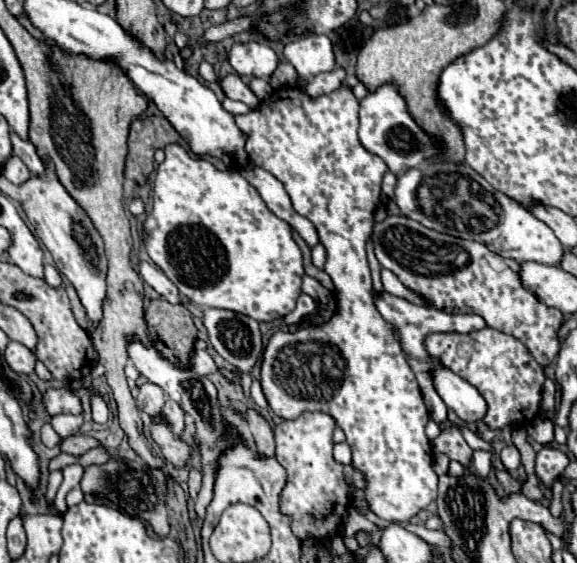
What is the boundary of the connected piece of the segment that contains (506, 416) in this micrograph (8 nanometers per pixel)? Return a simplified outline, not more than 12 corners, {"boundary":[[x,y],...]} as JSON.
{"boundary":[[494,328],[426,350],[482,394],[491,430],[538,418],[544,368]]}

